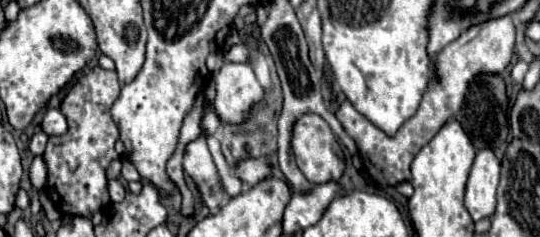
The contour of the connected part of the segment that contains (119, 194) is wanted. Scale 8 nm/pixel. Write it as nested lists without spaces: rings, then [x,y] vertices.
[[[111,179],[111,181],[109,181],[109,195],[111,195],[111,201],[113,201],[113,203],[123,201],[123,199],[125,199],[125,187],[123,187],[117,179]]]

